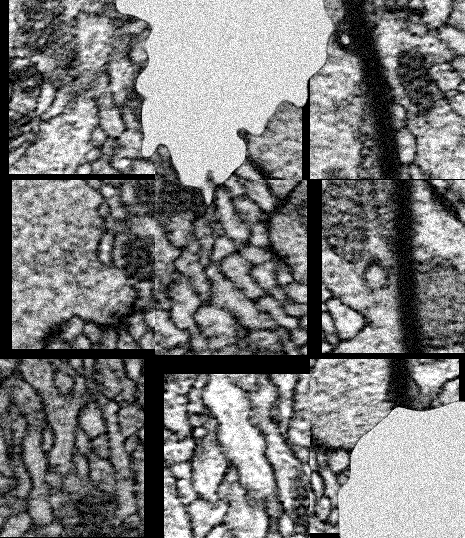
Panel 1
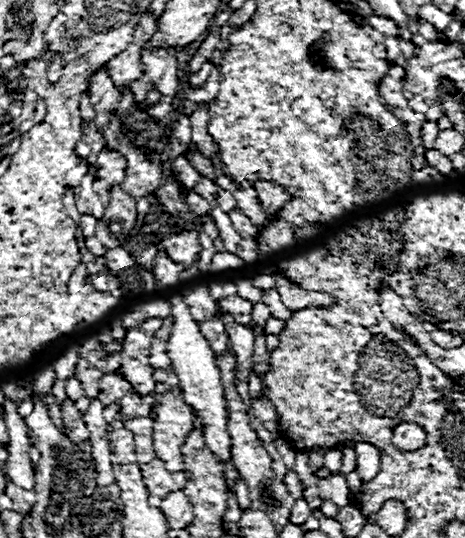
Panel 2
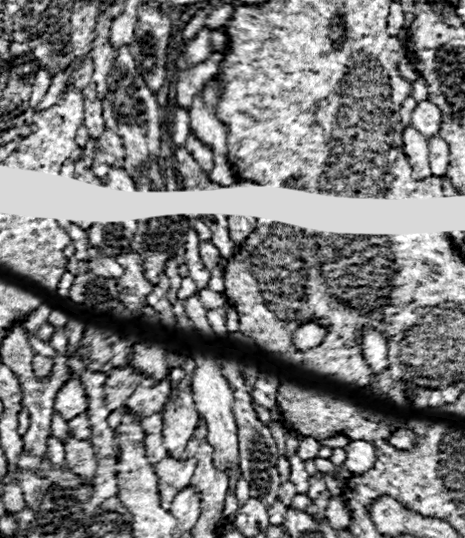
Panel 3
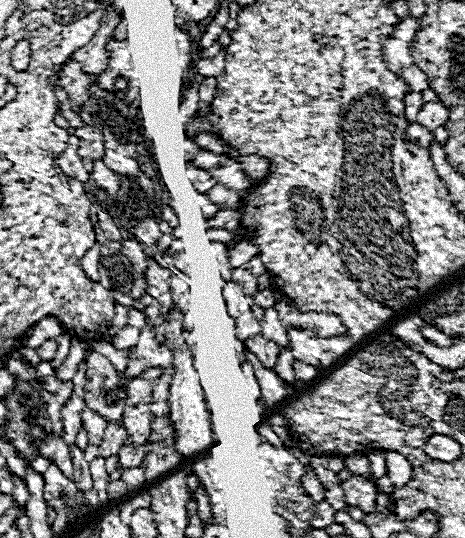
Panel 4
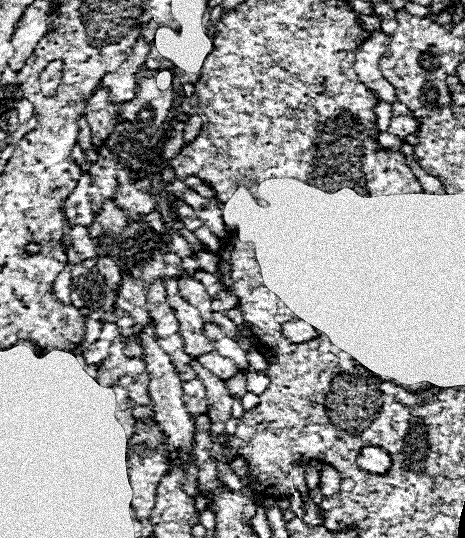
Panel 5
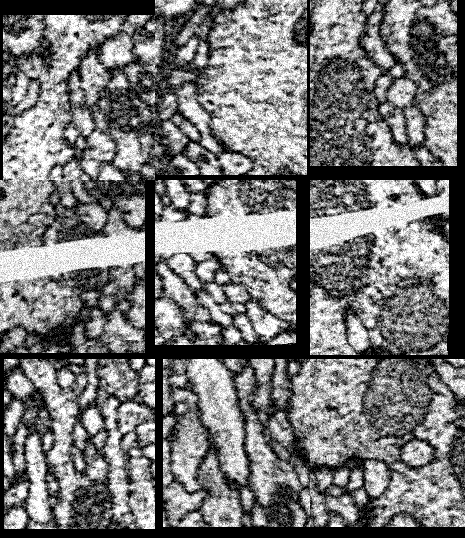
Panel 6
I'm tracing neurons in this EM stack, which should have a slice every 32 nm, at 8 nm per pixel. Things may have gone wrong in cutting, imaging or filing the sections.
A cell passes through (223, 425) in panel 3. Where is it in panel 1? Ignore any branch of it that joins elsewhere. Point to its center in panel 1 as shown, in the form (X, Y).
(244, 444)

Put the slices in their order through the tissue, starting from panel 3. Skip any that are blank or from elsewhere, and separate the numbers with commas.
3, 1, 6, 2, 4, 5

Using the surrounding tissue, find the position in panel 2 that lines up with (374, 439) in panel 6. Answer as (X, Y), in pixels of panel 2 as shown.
(364, 420)

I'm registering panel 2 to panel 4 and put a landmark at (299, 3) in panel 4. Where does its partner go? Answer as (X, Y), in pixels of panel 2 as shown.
(296, 19)

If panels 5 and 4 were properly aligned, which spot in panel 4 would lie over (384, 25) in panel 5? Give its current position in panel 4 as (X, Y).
(412, 8)

